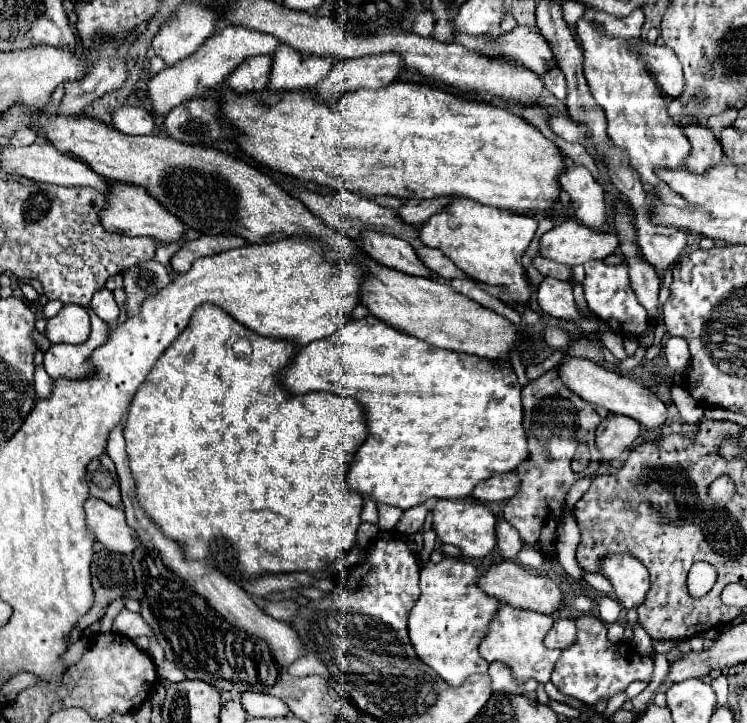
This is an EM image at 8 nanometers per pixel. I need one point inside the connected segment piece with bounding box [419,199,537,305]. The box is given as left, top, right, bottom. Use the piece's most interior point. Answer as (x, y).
(487, 244)

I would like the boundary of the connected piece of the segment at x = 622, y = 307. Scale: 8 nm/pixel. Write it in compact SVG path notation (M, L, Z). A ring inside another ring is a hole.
M589 261L589 263L585 263L583 289L585 289L585 301L587 301L589 309L601 321L605 321L617 335L621 335L621 337L641 337L647 331L649 317L647 317L645 307L637 301L635 291L631 289L625 265L607 267L601 261Z

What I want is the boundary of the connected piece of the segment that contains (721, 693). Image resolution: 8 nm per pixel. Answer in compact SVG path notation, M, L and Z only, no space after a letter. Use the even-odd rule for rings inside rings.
M719 675L717 679L713 679L711 685L717 693L717 707L725 707L727 705L727 675Z

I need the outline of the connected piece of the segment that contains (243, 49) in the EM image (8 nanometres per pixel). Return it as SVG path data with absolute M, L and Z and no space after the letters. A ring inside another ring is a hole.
M227 25L219 33L211 35L191 57L179 61L173 67L165 67L161 73L157 73L149 81L149 103L151 103L151 113L157 119L165 119L169 111L175 105L181 105L183 101L197 99L197 97L209 97L217 85L247 57L253 55L271 55L279 41L273 35L265 35L259 31L251 31L245 27L237 25Z

